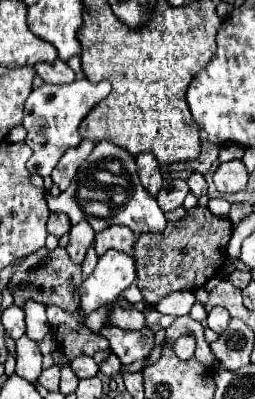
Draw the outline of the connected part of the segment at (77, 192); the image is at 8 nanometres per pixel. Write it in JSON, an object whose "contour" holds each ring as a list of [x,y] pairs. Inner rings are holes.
{"contour":[[[98,142],[90,156],[82,162],[82,168],[78,168],[70,186],[58,196],[50,196],[46,202],[50,212],[64,212],[72,224],[86,220],[94,232],[102,232],[112,224],[128,226],[136,236],[144,232],[162,232],[166,228],[164,212],[142,188],[136,172],[136,158],[130,156],[130,152],[124,152],[124,148],[108,142]],[[106,162],[110,162],[110,170],[106,170]]]}

